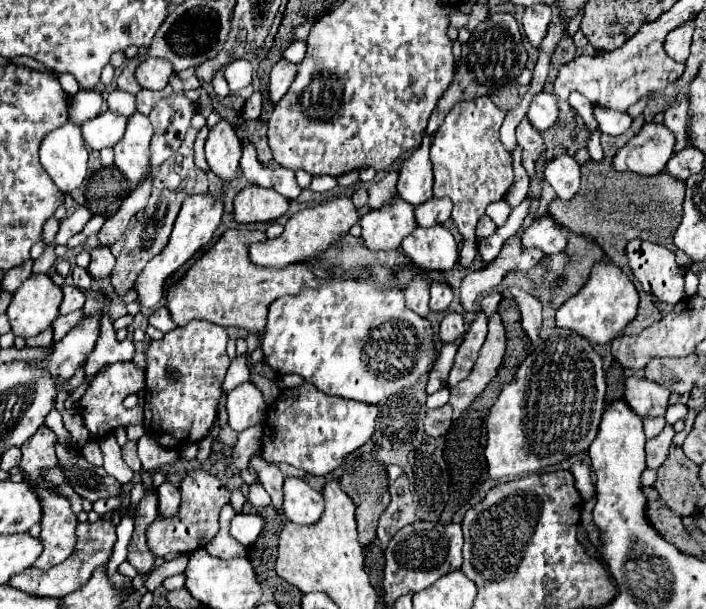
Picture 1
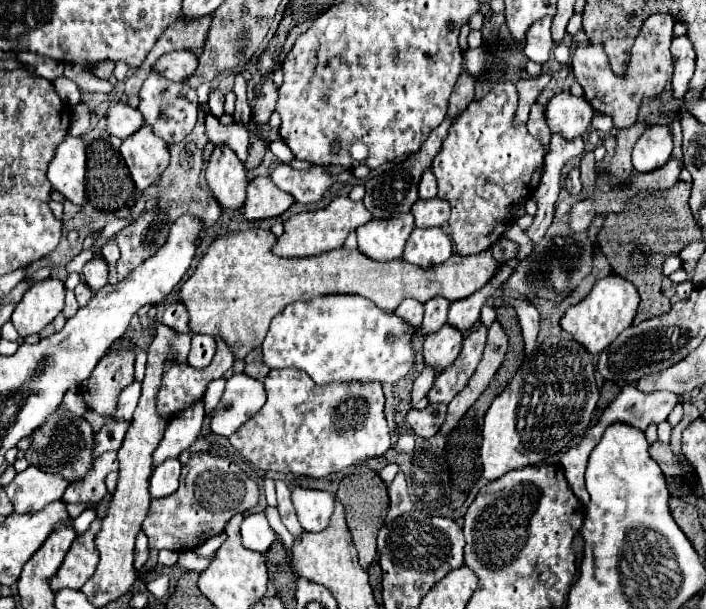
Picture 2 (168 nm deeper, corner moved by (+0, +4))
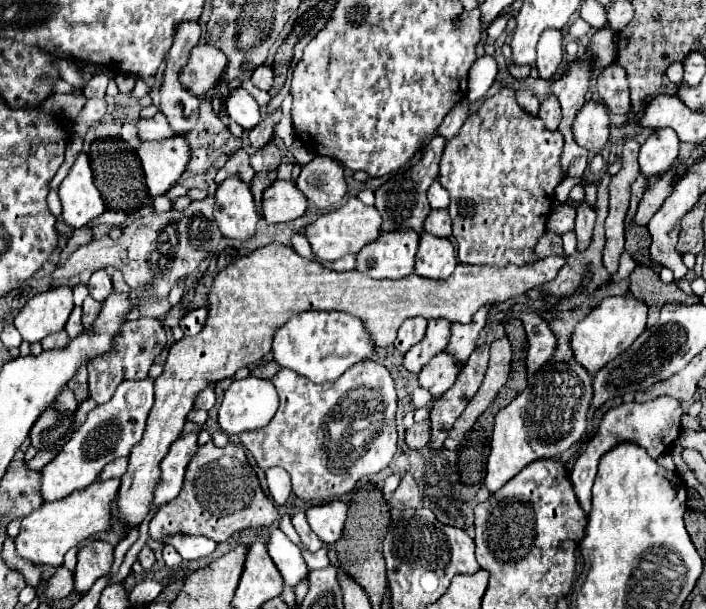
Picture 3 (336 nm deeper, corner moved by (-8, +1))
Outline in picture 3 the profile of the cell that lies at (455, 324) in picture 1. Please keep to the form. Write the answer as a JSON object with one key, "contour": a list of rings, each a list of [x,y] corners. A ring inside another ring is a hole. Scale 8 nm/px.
{"contour":[[[441,352],[419,372],[417,380],[419,380],[419,386],[429,390],[433,398],[439,398],[455,384],[457,374],[459,374],[459,366],[455,364],[453,356],[447,352]]]}

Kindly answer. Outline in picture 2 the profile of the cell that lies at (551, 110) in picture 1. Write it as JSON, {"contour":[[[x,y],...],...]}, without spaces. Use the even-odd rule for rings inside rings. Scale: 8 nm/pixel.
{"contour":[[[557,93],[545,105],[545,119],[553,133],[565,139],[583,135],[591,127],[593,107],[585,97],[573,97],[571,93]]]}

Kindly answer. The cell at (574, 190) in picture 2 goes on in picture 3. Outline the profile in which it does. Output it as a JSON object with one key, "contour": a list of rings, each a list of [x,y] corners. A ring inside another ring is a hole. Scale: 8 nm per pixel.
{"contour":[[[581,202],[581,204],[577,206],[577,218],[575,218],[577,250],[585,250],[585,248],[591,244],[593,226],[595,226],[595,210],[591,210],[585,202]]]}

